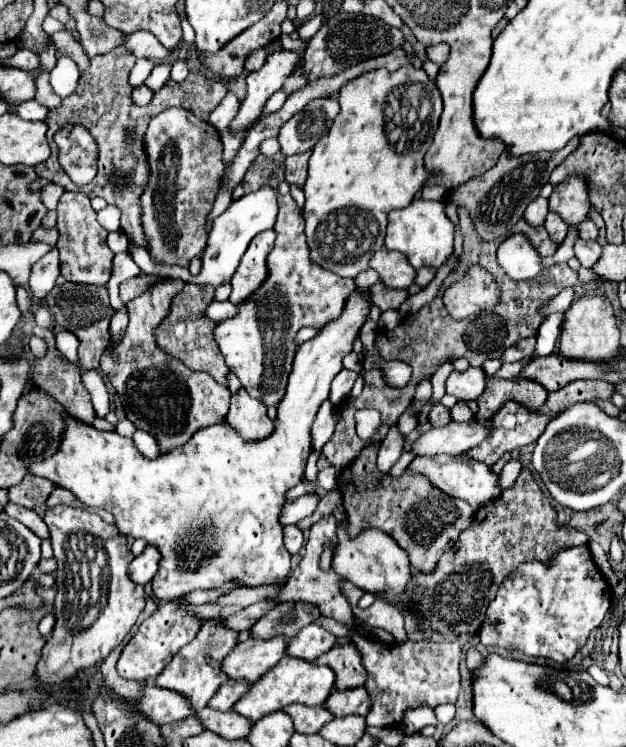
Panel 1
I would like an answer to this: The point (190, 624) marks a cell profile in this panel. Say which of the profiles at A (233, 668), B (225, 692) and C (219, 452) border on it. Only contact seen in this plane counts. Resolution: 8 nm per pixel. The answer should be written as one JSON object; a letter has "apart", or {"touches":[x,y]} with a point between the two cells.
{"A":"apart","B":"apart","C":{"touches":[171,600]}}

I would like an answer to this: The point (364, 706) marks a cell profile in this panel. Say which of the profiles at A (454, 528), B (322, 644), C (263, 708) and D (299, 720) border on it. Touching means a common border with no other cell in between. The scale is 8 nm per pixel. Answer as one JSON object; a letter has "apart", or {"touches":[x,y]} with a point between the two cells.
{"A":"apart","B":"apart","C":{"touches":[328,697]},"D":{"touches":[330,711]}}

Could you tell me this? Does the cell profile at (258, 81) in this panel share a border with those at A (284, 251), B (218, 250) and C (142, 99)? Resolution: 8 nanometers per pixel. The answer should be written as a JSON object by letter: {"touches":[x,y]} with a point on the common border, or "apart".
{"A":"apart","B":"apart","C":"apart"}

